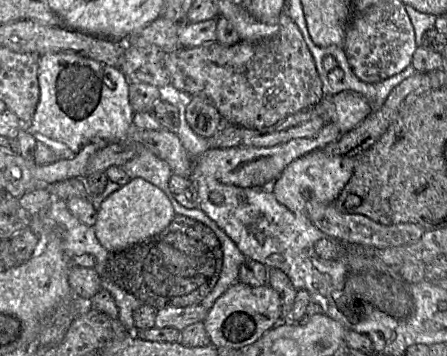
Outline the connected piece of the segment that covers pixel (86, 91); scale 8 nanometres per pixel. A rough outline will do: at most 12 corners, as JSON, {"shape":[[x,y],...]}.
{"shape":[[40,55],[32,132],[74,152],[126,141],[122,69]]}

